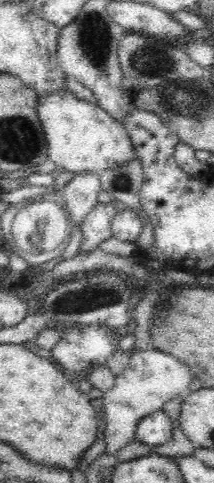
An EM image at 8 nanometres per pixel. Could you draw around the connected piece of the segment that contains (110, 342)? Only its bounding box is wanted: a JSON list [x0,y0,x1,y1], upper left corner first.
[49,324,120,378]

